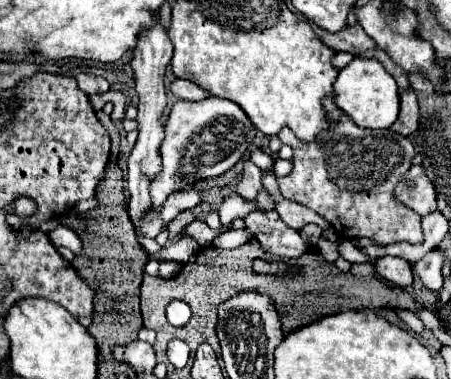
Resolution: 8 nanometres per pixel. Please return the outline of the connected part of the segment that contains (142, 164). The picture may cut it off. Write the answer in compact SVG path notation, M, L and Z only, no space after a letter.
M154 22L150 30L142 32L142 38L138 40L134 48L134 58L132 58L132 68L134 68L134 78L136 78L136 92L138 92L138 142L130 152L128 158L128 214L134 224L136 236L142 240L144 234L140 230L144 216L152 210L152 198L150 198L150 184L154 178L160 176L162 172L162 156L160 156L160 144L164 138L164 124L162 124L162 112L166 108L166 90L164 90L164 72L166 66L172 58L172 42L168 34L164 32L160 22Z

